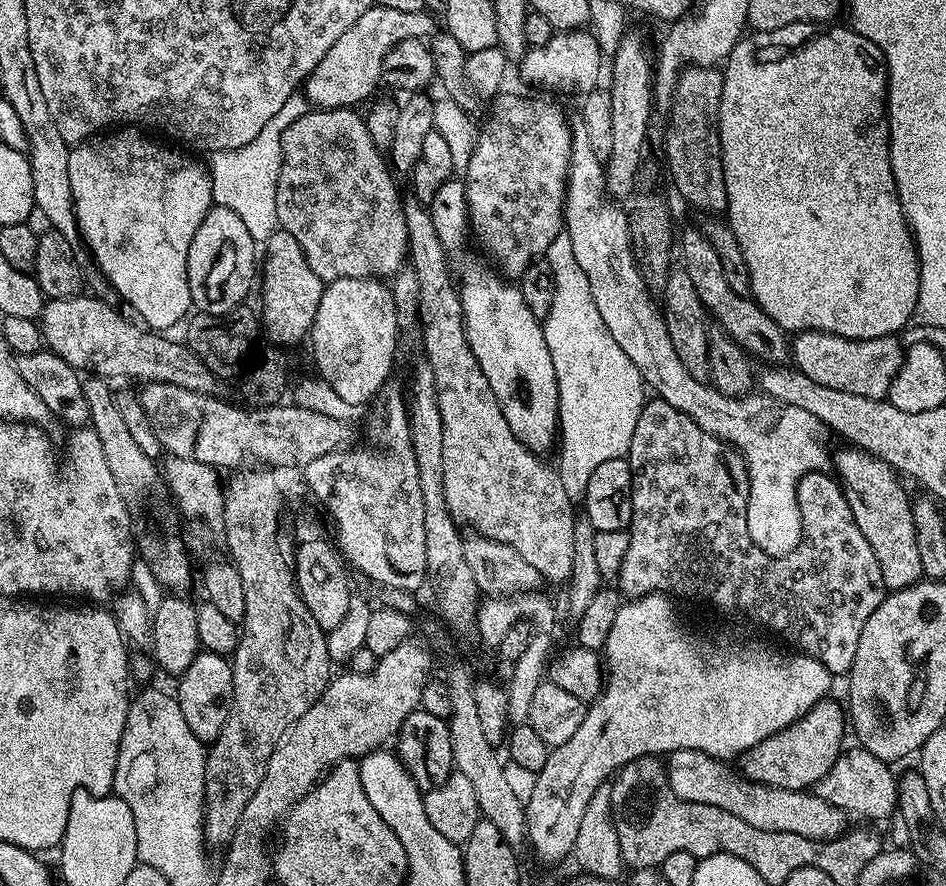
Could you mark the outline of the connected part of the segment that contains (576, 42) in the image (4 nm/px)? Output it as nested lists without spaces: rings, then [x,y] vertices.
[[[560,30],[546,42],[546,46],[529,47],[524,57],[518,61],[520,76],[528,84],[549,88],[552,92],[565,92],[568,96],[579,97],[597,91],[600,80],[600,67],[606,64],[605,57],[596,45],[591,31]]]

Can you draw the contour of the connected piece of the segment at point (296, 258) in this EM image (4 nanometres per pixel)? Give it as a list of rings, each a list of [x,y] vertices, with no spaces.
[[[283,230],[270,234],[266,248],[268,248],[268,281],[264,284],[264,306],[258,310],[263,335],[265,332],[272,339],[271,343],[276,346],[300,344],[303,340],[305,343],[314,326],[319,303],[322,302],[325,282],[310,270],[305,254],[292,234]]]

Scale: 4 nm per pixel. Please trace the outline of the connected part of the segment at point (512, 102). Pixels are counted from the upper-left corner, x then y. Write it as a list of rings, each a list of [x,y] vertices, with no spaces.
[[[504,96],[491,101],[492,113],[479,129],[466,169],[466,202],[471,235],[488,251],[487,259],[505,277],[519,278],[547,253],[550,242],[564,231],[564,189],[572,157],[572,128],[552,104],[528,96]]]

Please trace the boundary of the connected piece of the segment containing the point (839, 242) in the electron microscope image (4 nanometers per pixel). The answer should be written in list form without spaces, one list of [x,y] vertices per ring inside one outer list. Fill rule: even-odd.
[[[791,24],[769,32],[752,32],[737,42],[734,50],[729,54],[726,63],[723,65],[724,89],[720,99],[720,157],[724,167],[724,181],[726,182],[726,194],[728,195],[726,223],[732,227],[732,233],[738,242],[738,246],[742,246],[742,254],[746,258],[746,266],[752,283],[752,296],[756,303],[760,305],[762,311],[770,318],[774,318],[774,322],[778,322],[778,326],[783,328],[785,333],[829,332],[847,340],[869,340],[870,338],[882,338],[883,336],[896,336],[907,326],[908,319],[910,322],[916,315],[915,304],[918,302],[920,262],[916,252],[916,243],[913,240],[912,229],[908,227],[908,219],[904,217],[904,211],[896,193],[896,183],[890,166],[890,150],[888,149],[888,67],[884,61],[882,50],[878,50],[878,46],[874,46],[874,42],[862,38],[862,34],[852,31],[851,27],[832,27],[836,26],[828,26],[823,30],[818,30],[815,24]]]

